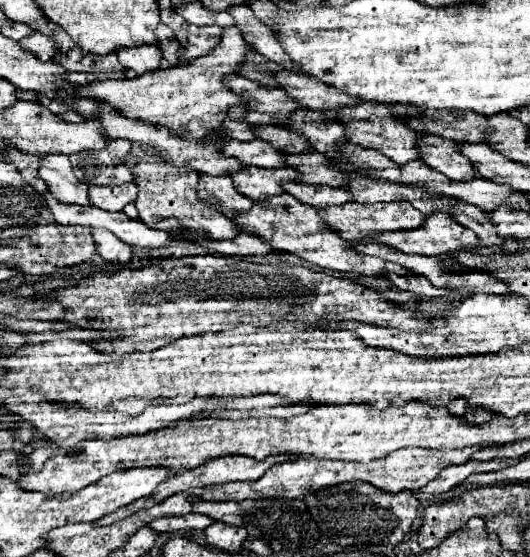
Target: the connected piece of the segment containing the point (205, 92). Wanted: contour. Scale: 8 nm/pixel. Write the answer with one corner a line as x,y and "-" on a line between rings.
225,27
221,33
221,43
203,57
197,57
193,63
175,65
169,69
159,69
145,73
135,79
119,81
95,81
83,87
77,87
79,95
89,95
91,99
105,99
113,103
123,115
131,119
145,119
151,123
161,123
177,135
189,139
201,139
207,133
215,131
227,117
227,111
235,105
245,105
245,97
233,93
225,77
235,75
237,69
245,65
245,55
249,45
245,43
239,27

